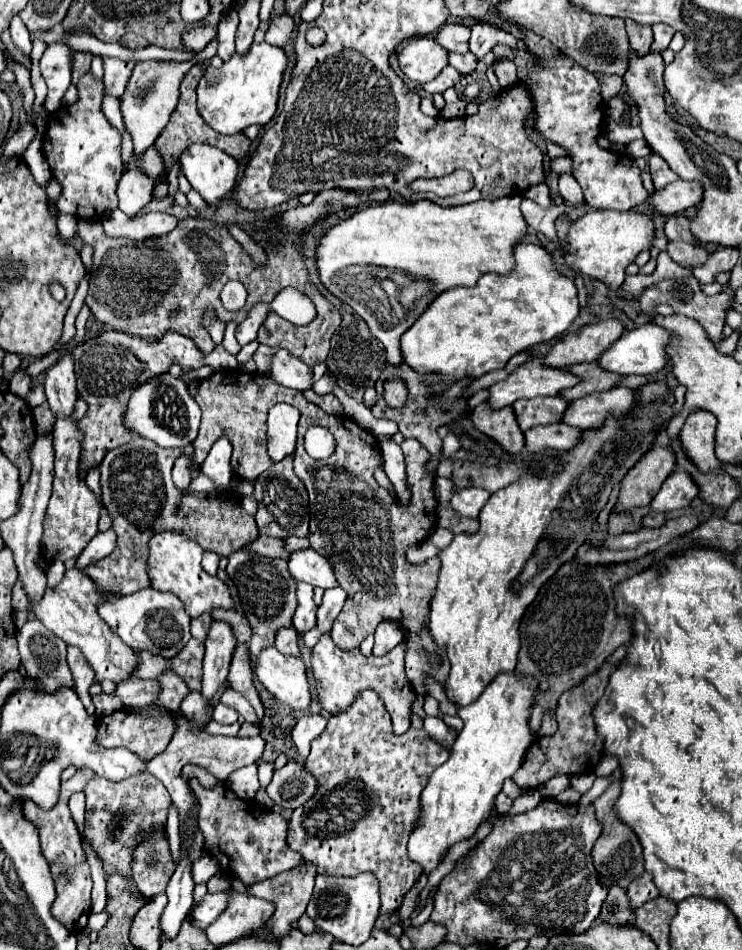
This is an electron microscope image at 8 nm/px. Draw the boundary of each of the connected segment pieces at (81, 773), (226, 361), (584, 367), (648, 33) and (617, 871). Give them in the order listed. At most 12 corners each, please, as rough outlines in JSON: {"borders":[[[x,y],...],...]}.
{"borders":[[[94,771],[62,783],[58,803],[24,807],[56,883],[52,913],[72,933],[88,923],[92,877],[68,809]],[[104,331],[74,347],[90,405],[80,477],[128,443],[126,401],[172,363],[236,369],[224,345],[202,355],[168,331],[140,339]],[[578,363],[568,371],[582,381],[560,393],[582,399],[594,391],[614,389],[624,375],[602,371],[598,363]],[[626,19],[630,47],[650,51],[652,27]],[[614,781],[596,801],[602,835],[592,859],[602,887],[642,875],[642,847],[612,805]]]}

